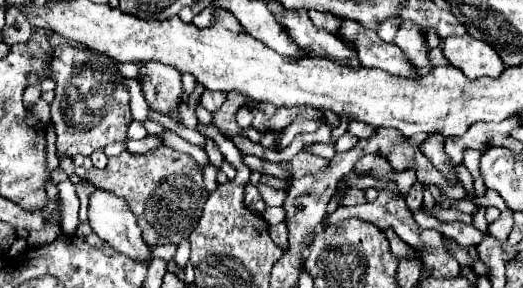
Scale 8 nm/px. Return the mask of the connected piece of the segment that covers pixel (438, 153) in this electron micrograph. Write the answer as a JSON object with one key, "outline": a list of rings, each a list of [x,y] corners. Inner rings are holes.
{"outline":[[[435,133],[435,135],[429,135],[419,149],[433,163],[433,167],[439,173],[443,173],[451,185],[455,185],[459,181],[459,177],[457,177],[457,173],[455,173],[455,169],[453,169],[453,165],[449,161],[443,145],[445,145],[445,137],[439,135],[439,133]]]}

